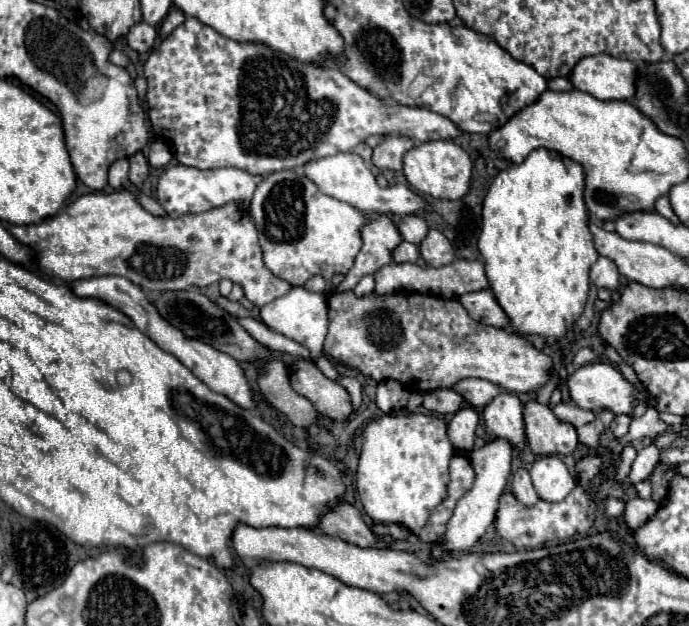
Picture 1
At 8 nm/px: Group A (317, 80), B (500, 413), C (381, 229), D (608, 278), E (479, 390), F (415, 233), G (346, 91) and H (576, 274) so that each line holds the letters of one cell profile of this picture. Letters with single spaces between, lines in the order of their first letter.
A G
B
C
D
E
F
H

